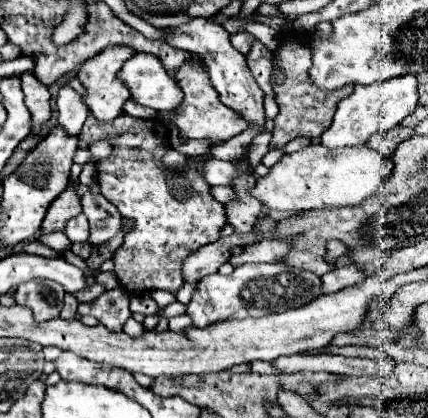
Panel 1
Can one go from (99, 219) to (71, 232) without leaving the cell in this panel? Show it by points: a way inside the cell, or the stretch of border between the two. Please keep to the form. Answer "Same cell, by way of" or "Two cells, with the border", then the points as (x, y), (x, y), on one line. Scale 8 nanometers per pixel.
Two cells, with the border (83, 213), (87, 216), (89, 222), (89, 243)

